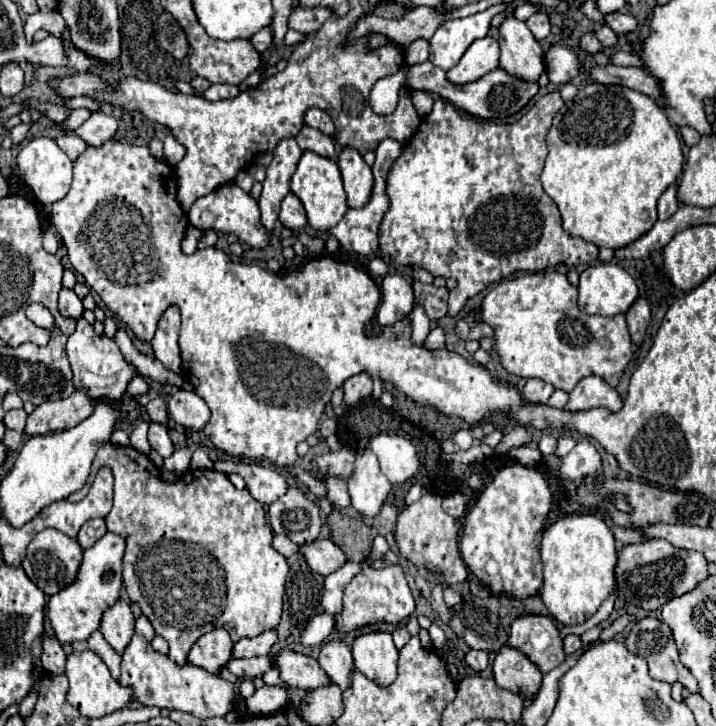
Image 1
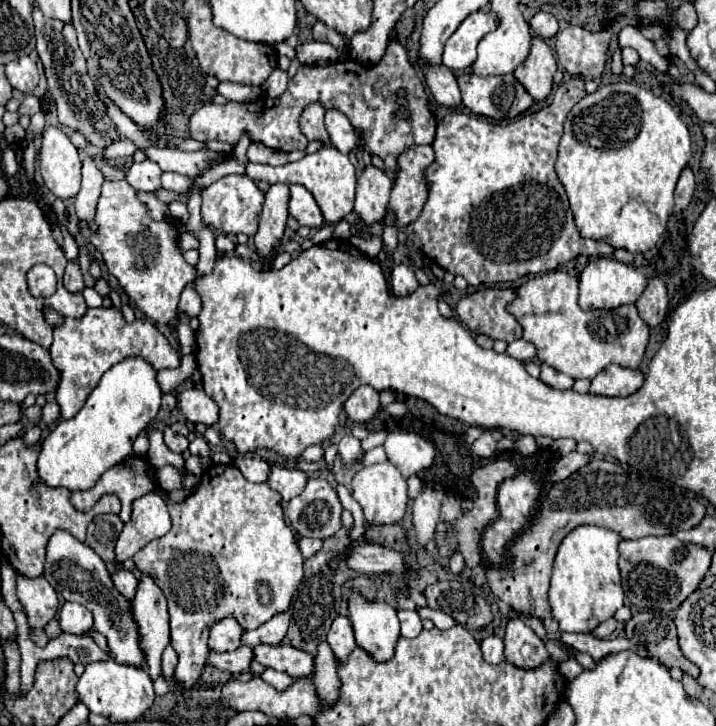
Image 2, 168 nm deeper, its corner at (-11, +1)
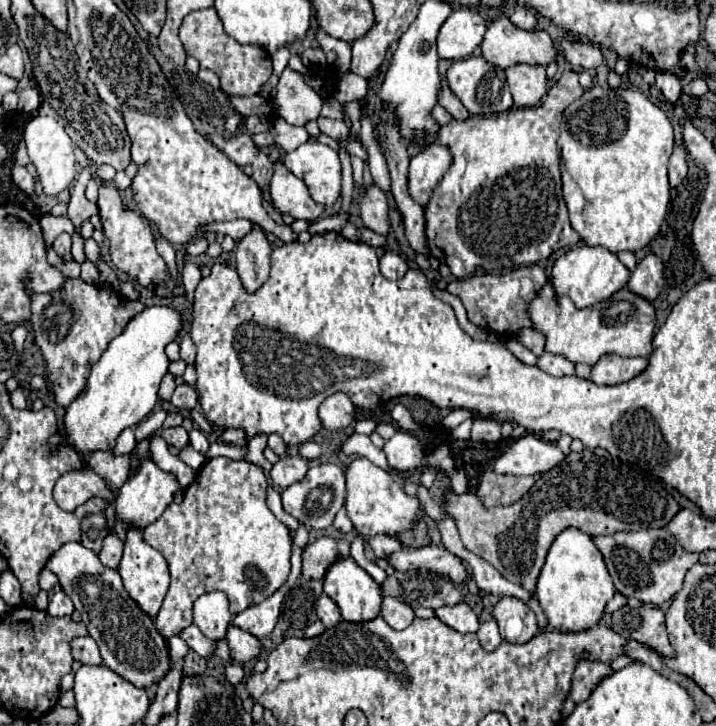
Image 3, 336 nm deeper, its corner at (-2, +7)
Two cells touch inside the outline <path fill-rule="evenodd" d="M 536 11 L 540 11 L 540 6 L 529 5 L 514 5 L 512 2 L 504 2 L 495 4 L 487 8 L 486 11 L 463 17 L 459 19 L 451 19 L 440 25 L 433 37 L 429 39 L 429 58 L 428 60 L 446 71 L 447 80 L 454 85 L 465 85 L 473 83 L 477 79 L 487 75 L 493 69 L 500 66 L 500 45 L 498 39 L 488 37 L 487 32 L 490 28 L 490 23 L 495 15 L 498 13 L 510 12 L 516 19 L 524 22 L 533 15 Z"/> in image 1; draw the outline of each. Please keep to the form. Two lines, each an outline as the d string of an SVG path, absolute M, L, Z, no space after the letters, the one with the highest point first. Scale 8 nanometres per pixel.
M504 2L495 4L492 7L487 8L486 11L482 11L481 13L477 13L475 15L471 15L469 17L463 17L459 19L451 19L451 21L447 21L440 25L433 37L429 39L429 58L428 60L435 65L435 67L439 67L439 69L443 69L446 71L454 67L458 61L461 60L467 48L471 46L471 43L477 39L483 39L483 37L487 36L487 32L490 28L490 23L495 15L498 13L510 12L516 19L524 22L533 15L536 11L540 11L540 6L529 5L529 3L524 3L524 5L514 5L512 2Z
M485 36L467 48L461 60L446 72L447 80L454 85L473 83L500 66L498 39Z

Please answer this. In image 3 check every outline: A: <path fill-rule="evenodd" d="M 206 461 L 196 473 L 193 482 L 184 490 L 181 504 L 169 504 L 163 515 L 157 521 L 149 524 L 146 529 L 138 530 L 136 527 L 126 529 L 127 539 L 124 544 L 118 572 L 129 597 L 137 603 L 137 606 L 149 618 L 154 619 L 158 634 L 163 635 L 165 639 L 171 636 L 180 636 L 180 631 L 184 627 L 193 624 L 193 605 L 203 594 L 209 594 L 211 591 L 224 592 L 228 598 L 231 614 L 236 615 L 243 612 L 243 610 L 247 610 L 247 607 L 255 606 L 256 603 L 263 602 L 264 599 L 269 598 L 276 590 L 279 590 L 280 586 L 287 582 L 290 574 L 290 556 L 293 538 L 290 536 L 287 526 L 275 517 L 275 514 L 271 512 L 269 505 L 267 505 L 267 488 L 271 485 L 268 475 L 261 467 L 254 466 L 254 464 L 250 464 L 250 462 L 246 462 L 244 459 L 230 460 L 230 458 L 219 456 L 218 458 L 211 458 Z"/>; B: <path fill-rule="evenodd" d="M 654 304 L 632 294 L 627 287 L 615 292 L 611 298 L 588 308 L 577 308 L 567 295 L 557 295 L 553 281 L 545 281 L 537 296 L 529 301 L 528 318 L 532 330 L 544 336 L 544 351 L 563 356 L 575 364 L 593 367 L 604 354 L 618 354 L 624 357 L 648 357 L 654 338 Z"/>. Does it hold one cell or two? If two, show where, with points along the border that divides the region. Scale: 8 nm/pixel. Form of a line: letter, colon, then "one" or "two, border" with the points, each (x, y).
A: two, border (144, 529), (142, 537), (164, 559), (169, 572), (169, 585), (154, 619)
B: one

